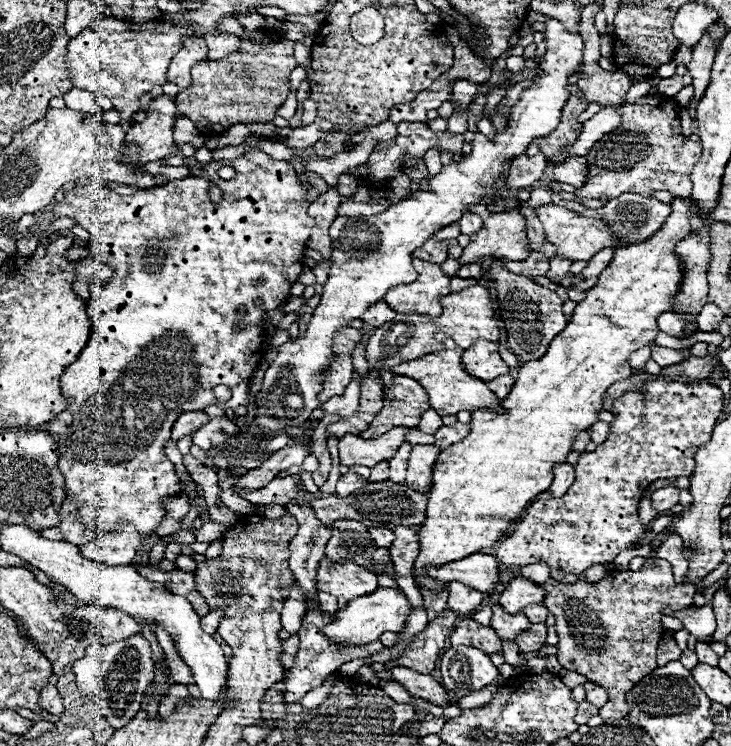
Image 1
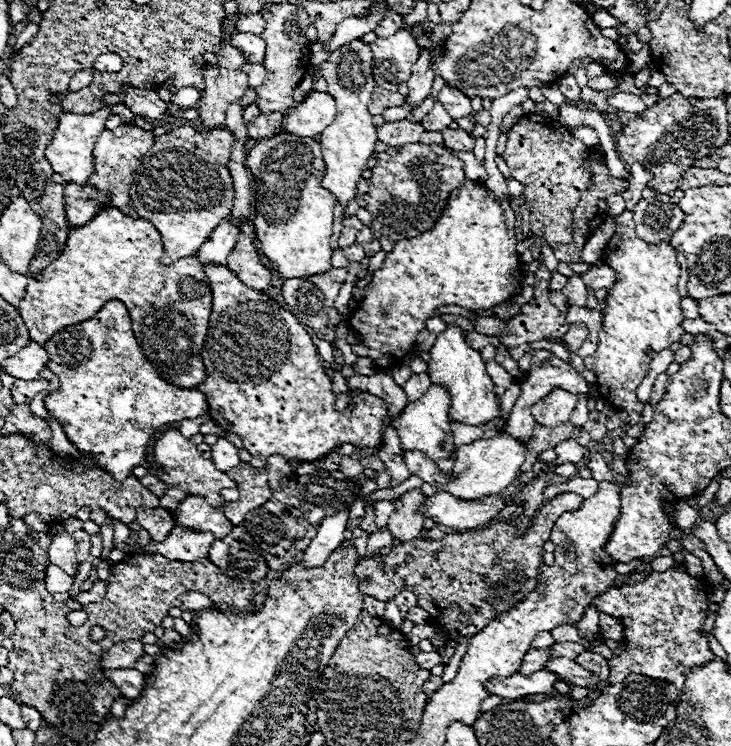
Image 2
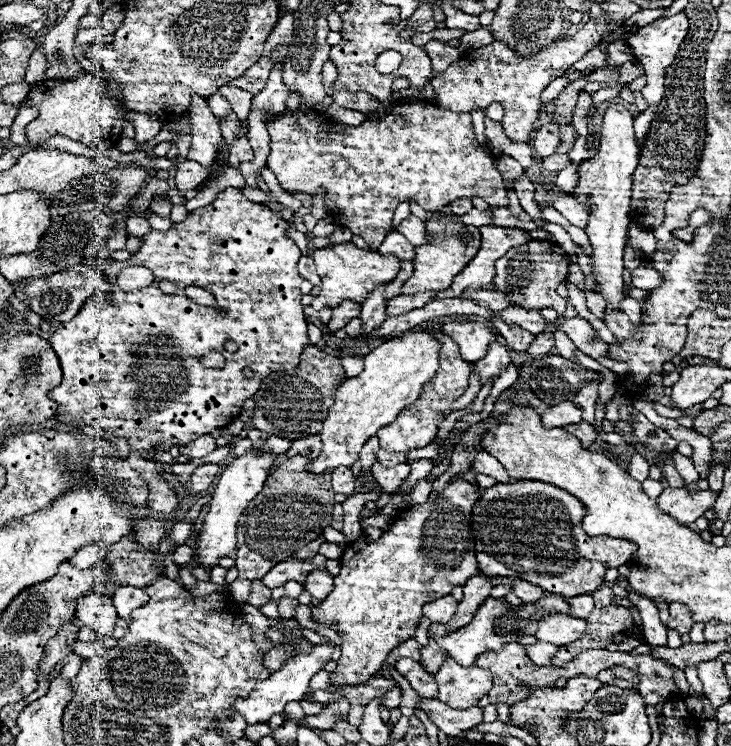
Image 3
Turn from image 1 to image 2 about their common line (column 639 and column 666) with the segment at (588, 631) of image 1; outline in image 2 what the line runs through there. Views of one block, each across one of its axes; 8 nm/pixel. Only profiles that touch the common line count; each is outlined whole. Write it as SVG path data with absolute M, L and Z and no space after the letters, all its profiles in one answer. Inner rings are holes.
M682 564L666 572L654 572L650 578L634 586L618 584L596 596L594 604L598 606L598 612L620 618L624 626L626 650L608 660L610 684L622 682L626 674L642 674L676 684L682 696L688 672L714 660L708 632L702 630L710 606L708 588L698 578L690 576Z

